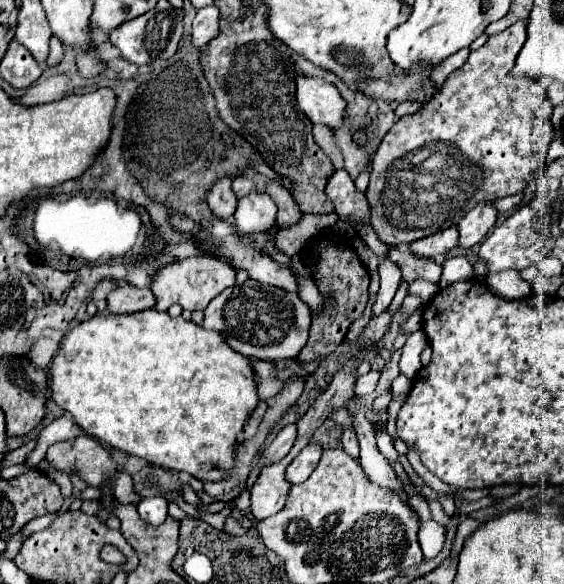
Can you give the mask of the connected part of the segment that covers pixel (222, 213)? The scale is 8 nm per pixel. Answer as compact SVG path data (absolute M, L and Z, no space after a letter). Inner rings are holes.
M221 178L207 194L207 202L209 202L209 208L211 212L217 216L217 218L223 218L223 220L229 220L233 214L235 214L235 208L237 208L237 198L231 190L231 178Z

